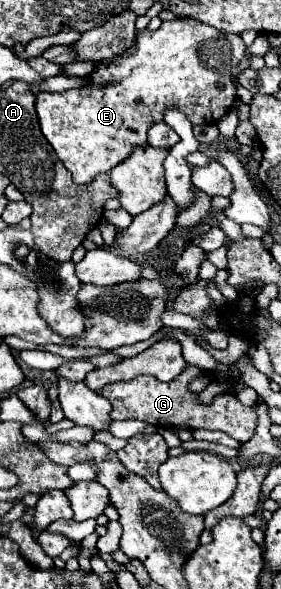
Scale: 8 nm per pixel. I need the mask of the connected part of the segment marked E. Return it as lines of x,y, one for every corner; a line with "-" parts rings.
196,19
164,21
156,31
150,31
146,27
136,33
134,53
128,57
114,57
108,63
98,61
94,65
94,71
88,75
88,85
62,93
36,95
36,113
42,135
54,147
64,167
72,173
72,179
76,183
90,183
94,175
108,173
112,167
128,159
134,147
148,145
146,133
150,125
154,125
154,121
164,121
164,113
172,105
184,111
192,125
218,123
236,101
236,87
232,85
230,71
244,59
244,55
246,47
240,35
222,33

